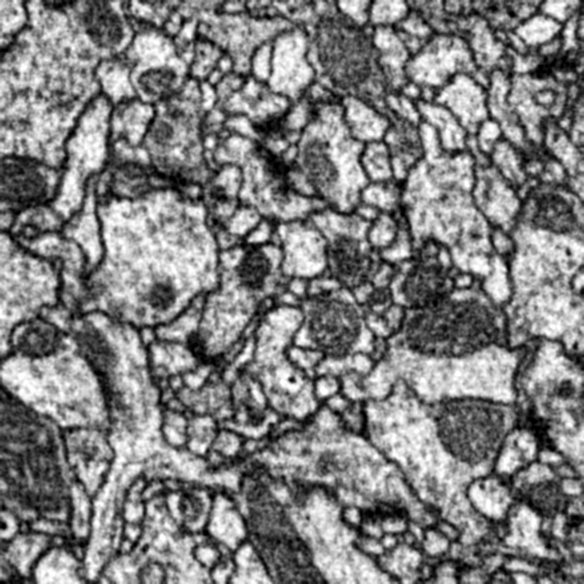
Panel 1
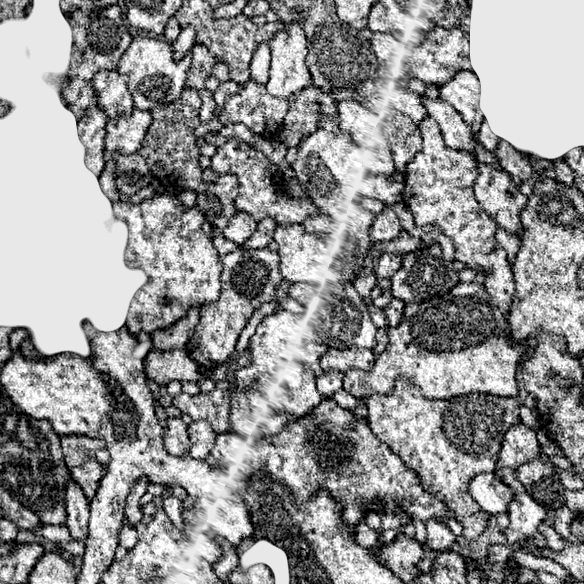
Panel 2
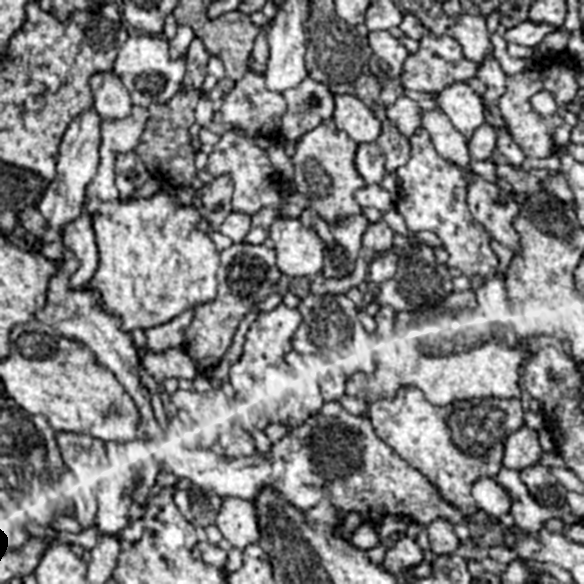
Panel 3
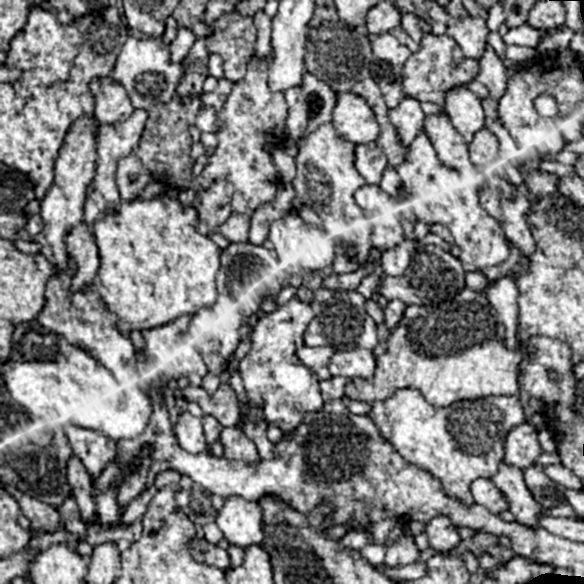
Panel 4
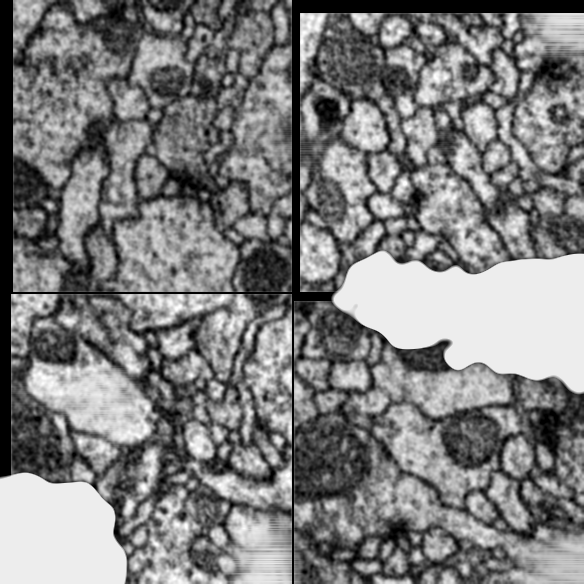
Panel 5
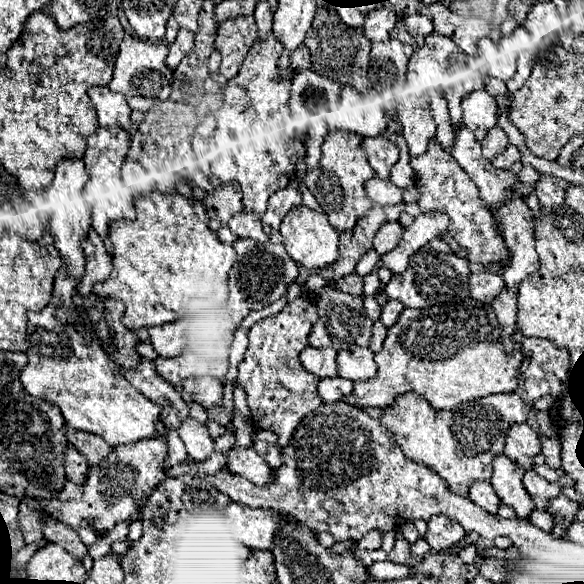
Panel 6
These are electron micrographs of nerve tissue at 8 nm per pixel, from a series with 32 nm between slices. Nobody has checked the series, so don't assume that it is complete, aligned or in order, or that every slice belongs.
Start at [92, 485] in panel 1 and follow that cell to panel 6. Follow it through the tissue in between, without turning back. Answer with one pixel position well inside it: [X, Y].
[92, 447]

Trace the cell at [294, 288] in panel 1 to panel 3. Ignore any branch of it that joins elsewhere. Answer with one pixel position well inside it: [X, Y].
[299, 287]

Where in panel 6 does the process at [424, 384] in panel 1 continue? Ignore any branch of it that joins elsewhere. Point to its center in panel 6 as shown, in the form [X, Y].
[452, 355]

